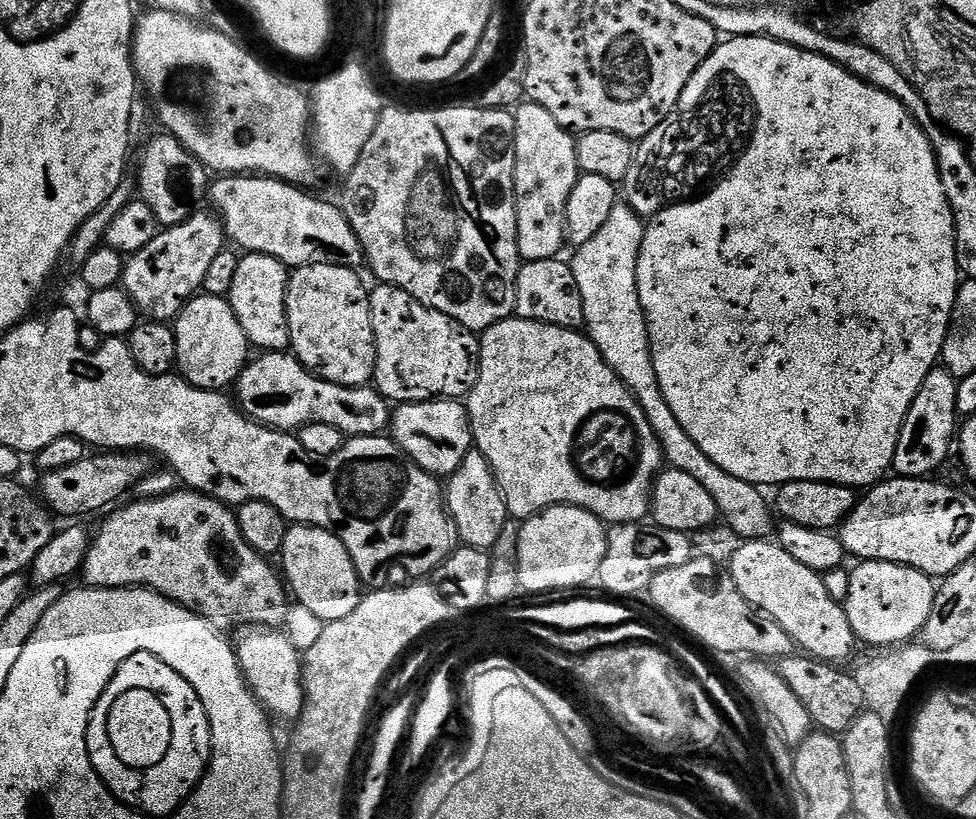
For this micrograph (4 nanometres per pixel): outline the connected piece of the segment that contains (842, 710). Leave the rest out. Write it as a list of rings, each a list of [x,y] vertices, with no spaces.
[[[807,654],[788,656],[779,661],[778,671],[786,686],[794,690],[794,695],[806,706],[813,725],[819,731],[829,734],[843,734],[848,727],[865,711],[866,705],[862,686],[858,686],[855,675],[850,671],[843,672],[843,667],[832,662],[817,660]]]

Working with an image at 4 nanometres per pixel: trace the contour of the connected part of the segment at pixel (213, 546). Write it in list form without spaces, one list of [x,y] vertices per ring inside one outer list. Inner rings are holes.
[[[177,490],[175,492],[170,492],[166,496],[154,496],[151,498],[136,498],[136,501],[133,504],[128,504],[125,508],[117,507],[115,510],[109,511],[107,515],[103,517],[104,525],[101,526],[97,532],[94,532],[94,539],[89,543],[88,553],[86,554],[86,558],[84,559],[84,566],[82,569],[82,577],[84,576],[83,583],[87,585],[89,588],[148,588],[152,592],[158,593],[160,596],[165,596],[166,599],[172,600],[175,604],[180,604],[184,608],[189,608],[191,612],[194,614],[198,614],[203,620],[210,621],[216,628],[221,630],[228,630],[227,628],[232,628],[231,630],[239,630],[245,626],[259,626],[262,628],[274,628],[279,629],[281,627],[280,623],[283,622],[284,619],[288,616],[288,600],[290,604],[290,596],[286,591],[285,581],[282,579],[281,573],[279,571],[276,572],[271,568],[269,561],[256,553],[248,543],[246,542],[246,538],[242,538],[242,530],[238,530],[238,522],[236,521],[235,511],[229,505],[222,503],[221,500],[215,500],[212,496],[204,496],[200,492],[194,492],[191,490]]]

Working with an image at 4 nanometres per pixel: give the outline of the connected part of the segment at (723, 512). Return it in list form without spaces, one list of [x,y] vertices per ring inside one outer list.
[[[617,202],[614,210],[610,210],[610,216],[598,229],[598,234],[590,238],[590,242],[579,245],[575,249],[576,257],[570,260],[574,282],[578,282],[578,294],[582,294],[582,310],[584,311],[583,331],[589,340],[598,346],[606,366],[618,374],[618,378],[630,390],[630,394],[642,406],[642,414],[646,414],[646,422],[650,422],[650,430],[660,443],[660,449],[664,452],[664,459],[671,467],[690,474],[700,485],[707,490],[710,498],[714,498],[719,519],[727,525],[730,530],[745,540],[766,540],[773,535],[772,512],[770,500],[763,496],[761,489],[750,482],[742,482],[742,478],[734,478],[734,474],[726,474],[722,466],[714,466],[698,446],[694,446],[694,438],[690,438],[682,426],[678,426],[678,420],[674,418],[674,412],[670,406],[666,406],[666,398],[662,398],[662,390],[658,386],[658,374],[654,374],[652,365],[652,347],[648,337],[648,323],[644,317],[644,311],[638,298],[638,282],[636,281],[636,267],[638,266],[638,254],[642,250],[642,238],[644,237],[645,221],[633,211],[632,207],[623,202]]]

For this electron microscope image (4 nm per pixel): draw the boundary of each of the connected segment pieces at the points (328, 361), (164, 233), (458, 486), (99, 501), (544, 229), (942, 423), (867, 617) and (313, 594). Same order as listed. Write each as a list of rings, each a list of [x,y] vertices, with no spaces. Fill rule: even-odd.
[[[308,264],[288,278],[286,314],[290,330],[290,352],[308,371],[326,382],[347,388],[363,388],[376,374],[376,339],[370,314],[370,292],[360,281],[361,273],[333,264]]]
[[[197,210],[186,222],[157,231],[150,246],[127,257],[122,287],[147,319],[175,321],[188,301],[203,289],[214,258],[225,251],[224,223],[211,211],[204,211]]]
[[[475,450],[462,458],[462,466],[446,480],[446,507],[459,543],[465,548],[491,550],[502,534],[502,526],[509,523],[508,507],[496,484],[486,458]]]
[[[104,450],[99,454],[85,455],[84,460],[82,462],[74,462],[74,466],[66,466],[62,470],[43,473],[42,479],[44,479],[44,481],[40,484],[41,493],[39,492],[39,495],[42,497],[43,503],[47,505],[57,517],[60,515],[76,516],[72,518],[84,518],[80,516],[88,516],[91,512],[101,511],[100,513],[103,513],[105,510],[111,509],[113,505],[117,503],[115,500],[118,499],[119,496],[126,495],[131,488],[133,491],[133,489],[139,485],[140,481],[149,475],[150,467],[148,468],[147,458],[149,459],[147,455],[141,454],[136,450],[129,452],[124,450]]]
[[[521,102],[514,108],[516,129],[514,130],[514,194],[516,195],[516,237],[521,261],[555,260],[561,255],[560,247],[566,244],[566,202],[580,181],[581,170],[576,153],[576,136],[554,122],[546,106]]]
[[[937,366],[926,374],[926,382],[922,382],[922,390],[914,398],[910,410],[904,419],[904,425],[898,438],[898,450],[894,454],[891,471],[897,477],[928,478],[935,468],[944,464],[948,451],[953,451],[954,437],[958,432],[958,380],[947,368]]]
[[[866,560],[855,566],[857,568],[853,567],[850,572],[850,590],[843,606],[857,641],[861,645],[904,646],[919,637],[934,606],[937,585],[933,577],[881,560]]]
[[[313,524],[289,527],[282,553],[282,576],[291,595],[320,622],[346,618],[354,611],[362,595],[360,576],[346,546],[332,532],[315,528]]]

